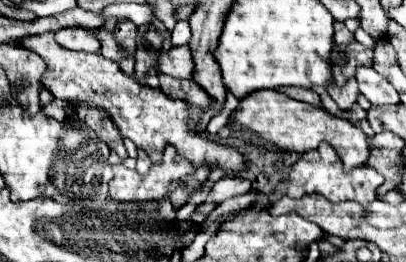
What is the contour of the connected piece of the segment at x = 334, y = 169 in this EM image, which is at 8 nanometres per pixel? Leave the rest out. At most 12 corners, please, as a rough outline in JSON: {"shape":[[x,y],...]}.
{"shape":[[329,143],[303,153],[269,193],[369,205],[383,183],[371,167],[343,171]]}

